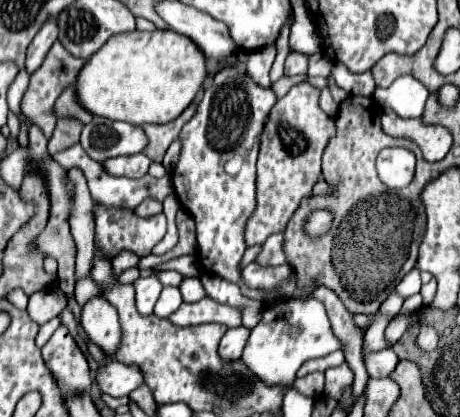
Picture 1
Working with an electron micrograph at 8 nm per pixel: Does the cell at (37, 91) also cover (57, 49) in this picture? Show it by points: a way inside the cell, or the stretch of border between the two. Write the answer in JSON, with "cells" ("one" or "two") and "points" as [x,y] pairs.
{"cells":"one","points":[[46,72]]}

